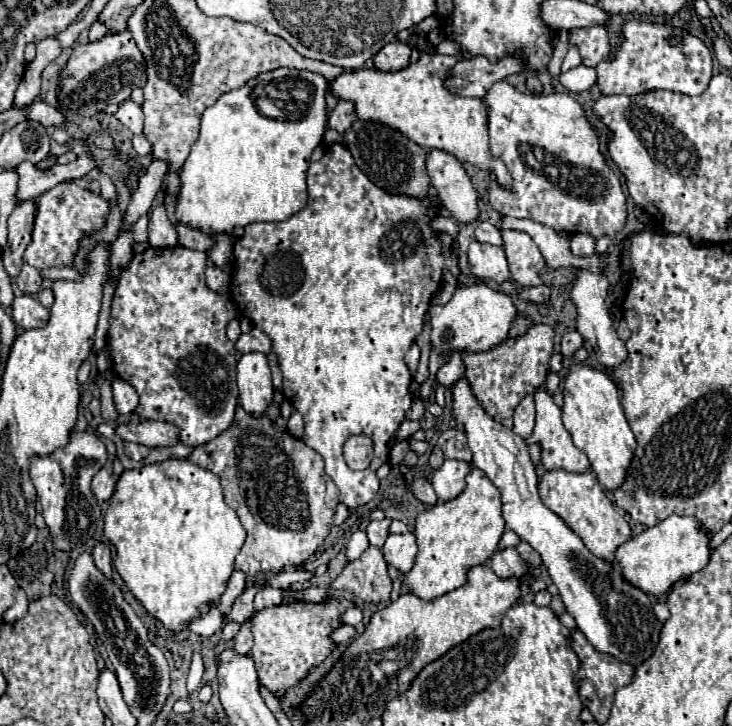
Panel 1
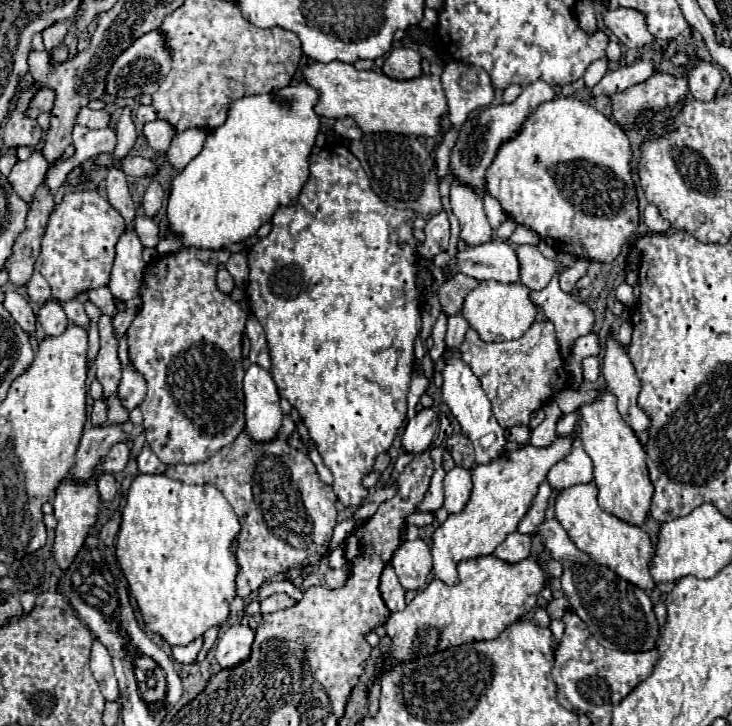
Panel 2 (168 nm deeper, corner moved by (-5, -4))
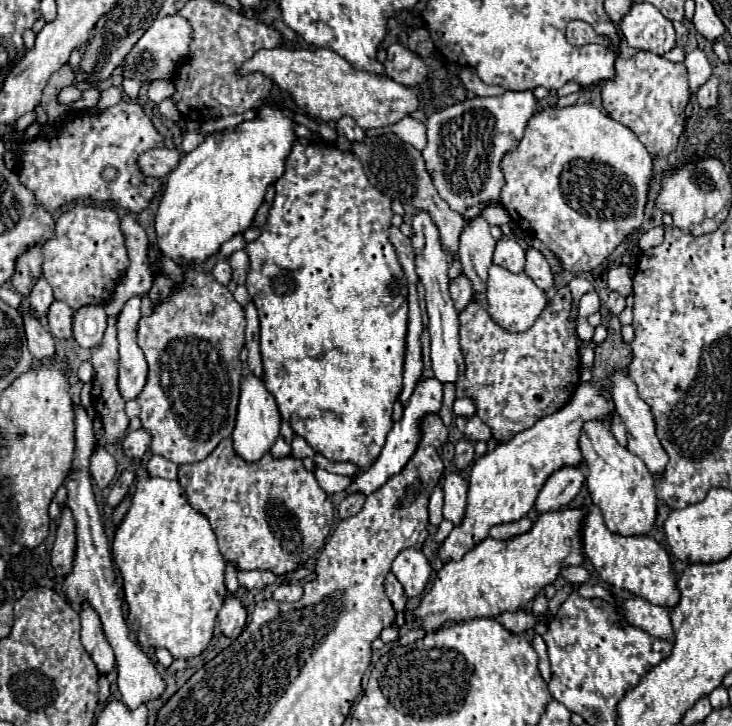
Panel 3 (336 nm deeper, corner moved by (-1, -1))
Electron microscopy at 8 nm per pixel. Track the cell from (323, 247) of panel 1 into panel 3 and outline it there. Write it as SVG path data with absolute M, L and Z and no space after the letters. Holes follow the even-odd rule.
M296 141L286 159L284 175L274 185L276 185L276 199L268 213L266 225L262 227L260 237L244 247L252 257L246 287L260 313L260 349L262 349L262 365L264 365L262 381L266 389L274 395L282 419L288 421L294 433L304 437L306 443L316 453L322 453L330 461L350 461L360 469L366 469L378 459L384 447L384 439L392 429L392 405L396 403L402 391L402 367L404 367L404 353L406 353L408 289L406 289L404 271L388 239L388 227L394 215L390 209L390 199L368 183L368 177L354 153L338 151L328 143L302 145Z

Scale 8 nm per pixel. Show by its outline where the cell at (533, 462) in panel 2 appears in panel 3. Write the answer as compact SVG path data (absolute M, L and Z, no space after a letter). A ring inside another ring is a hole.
M592 381L578 385L574 397L556 413L538 419L530 429L520 431L508 443L500 443L494 451L476 459L470 471L468 505L462 525L446 537L440 547L442 561L462 559L476 543L488 537L492 525L504 521L518 521L526 517L534 507L534 501L546 483L546 479L562 467L582 467L584 457L578 447L582 425L588 421L606 421L614 411L614 401L608 397L608 389Z

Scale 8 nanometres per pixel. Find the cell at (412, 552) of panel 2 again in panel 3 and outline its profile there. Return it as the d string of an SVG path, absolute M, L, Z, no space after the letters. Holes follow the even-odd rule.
M404 549L392 563L392 573L396 573L398 581L404 585L408 597L418 597L428 585L432 567L422 551Z

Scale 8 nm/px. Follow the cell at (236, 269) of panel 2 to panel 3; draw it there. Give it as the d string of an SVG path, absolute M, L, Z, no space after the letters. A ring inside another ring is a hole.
M236 251L230 255L230 267L232 267L232 273L234 273L234 281L236 283L244 283L246 281L246 275L248 275L248 269L250 269L250 261L248 261L248 253L246 251Z

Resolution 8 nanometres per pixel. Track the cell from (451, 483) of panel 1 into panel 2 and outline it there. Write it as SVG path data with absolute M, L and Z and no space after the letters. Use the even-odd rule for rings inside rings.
M454 466L444 478L444 508L448 512L460 512L472 492L472 472Z

